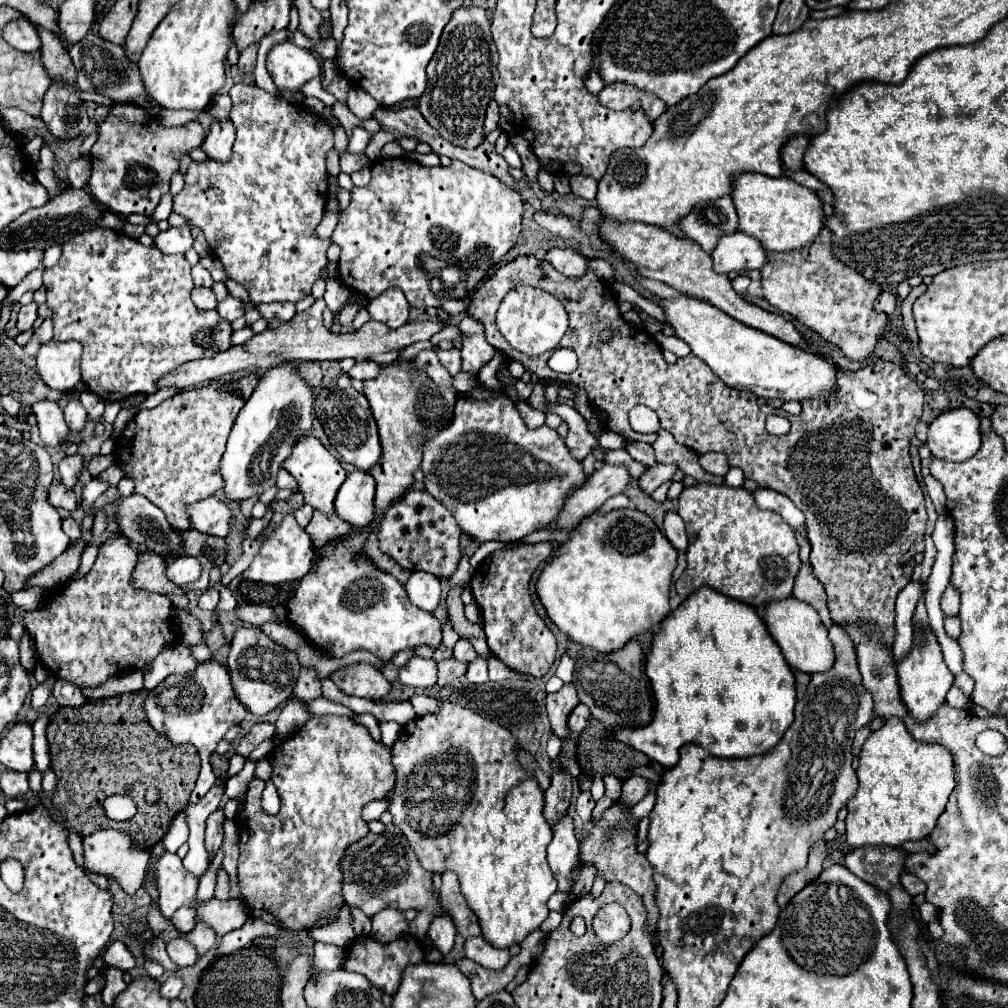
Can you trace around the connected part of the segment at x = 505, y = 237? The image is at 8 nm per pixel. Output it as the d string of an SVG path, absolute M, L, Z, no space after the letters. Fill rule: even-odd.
M407 156L381 158L371 168L371 182L351 190L351 204L339 214L339 224L331 236L341 248L337 264L339 278L345 286L367 298L397 286L403 290L409 304L421 310L439 306L445 300L463 300L515 246L521 232L521 218L523 202L517 192L495 176L471 168L461 160L453 160L449 168L441 168L423 166Z

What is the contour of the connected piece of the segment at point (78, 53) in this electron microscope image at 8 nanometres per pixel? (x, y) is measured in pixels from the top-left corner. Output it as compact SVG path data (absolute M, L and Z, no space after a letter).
M89 32L81 42L77 42L71 50L69 50L69 56L77 68L77 86L85 92L97 92L97 94L107 94L109 98L117 100L117 102L125 102L129 98L135 98L135 96L143 96L143 98L149 98L145 96L145 88L141 88L141 76L137 72L137 64L125 64L125 54L121 52L123 46L115 46L115 44L109 44L107 40L101 40L97 34Z

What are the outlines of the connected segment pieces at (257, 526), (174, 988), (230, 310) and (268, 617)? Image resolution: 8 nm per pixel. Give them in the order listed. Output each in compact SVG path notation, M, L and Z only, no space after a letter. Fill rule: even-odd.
M271 504L267 506L265 516L261 519L252 519L250 524L244 528L247 538L254 539L258 536L263 526L271 520L273 516L273 510L271 510Z
M171 976L171 978L167 978L167 980L161 984L161 996L167 998L167 1000L173 1000L173 998L179 996L181 988L183 988L181 978L179 978L179 976Z
M227 296L223 302L219 302L217 304L217 312L225 318L225 320L235 320L235 318L239 318L239 316L243 316L243 304L241 304L241 300L237 300L237 298L233 298L233 296Z
M244 603L237 606L237 616L241 622L251 624L251 626L261 626L265 622L275 620L273 610L267 604L250 604Z

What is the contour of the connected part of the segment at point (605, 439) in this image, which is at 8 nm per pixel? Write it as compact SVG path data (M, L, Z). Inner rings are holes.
M605 430L605 434L599 438L599 444L605 448L605 450L619 450L619 448L625 448L625 440L621 440L621 436Z

